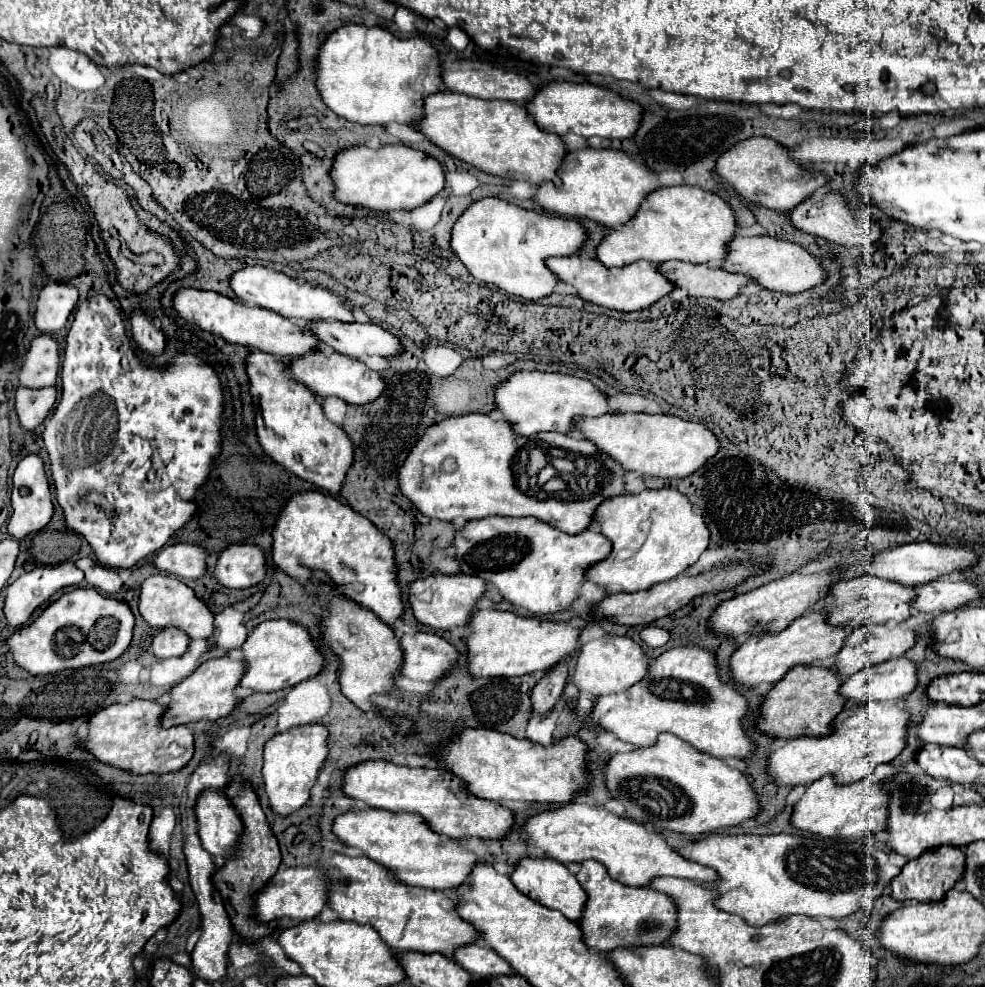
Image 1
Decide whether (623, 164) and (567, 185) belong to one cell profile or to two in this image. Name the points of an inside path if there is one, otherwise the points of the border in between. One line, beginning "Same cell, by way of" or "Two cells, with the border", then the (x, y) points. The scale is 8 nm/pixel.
Same cell, by way of (597, 183)

